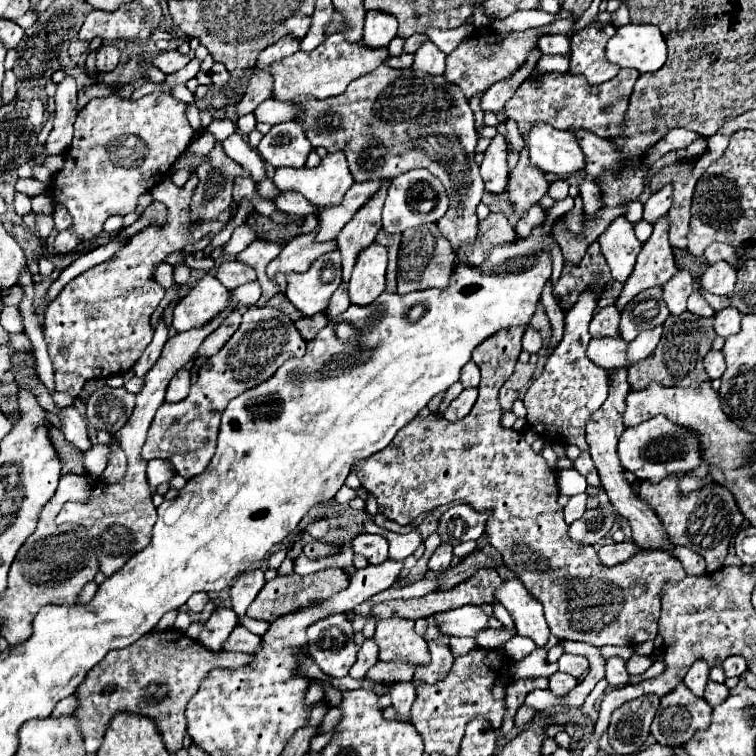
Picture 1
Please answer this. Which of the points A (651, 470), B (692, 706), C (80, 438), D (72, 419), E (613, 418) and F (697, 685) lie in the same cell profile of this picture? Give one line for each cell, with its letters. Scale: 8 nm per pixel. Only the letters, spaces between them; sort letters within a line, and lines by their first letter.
A
B
C D
E
F

